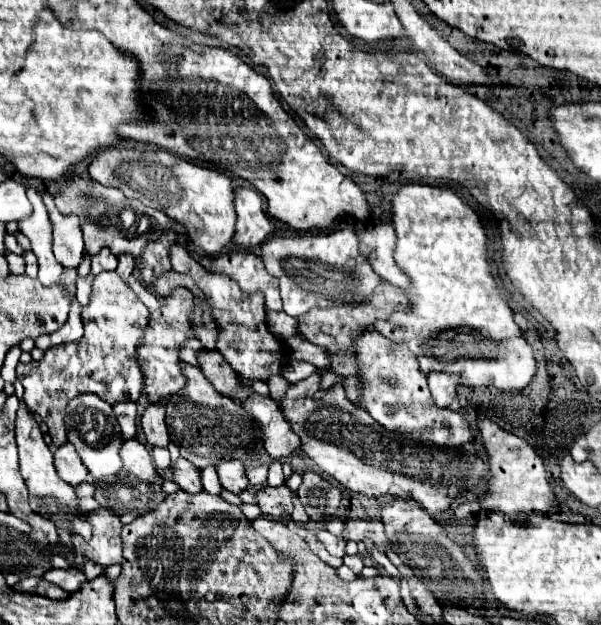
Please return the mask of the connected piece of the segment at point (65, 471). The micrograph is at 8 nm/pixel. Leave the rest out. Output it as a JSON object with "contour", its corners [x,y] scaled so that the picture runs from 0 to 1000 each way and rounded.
{"contour":[[[106,709],[103,715],[93,718],[90,744],[93,744],[97,760],[110,773],[116,773],[120,779],[126,779],[126,776],[133,776],[133,773],[150,766],[150,754],[143,754],[140,741],[130,734],[130,725],[123,722],[120,709]]]}

